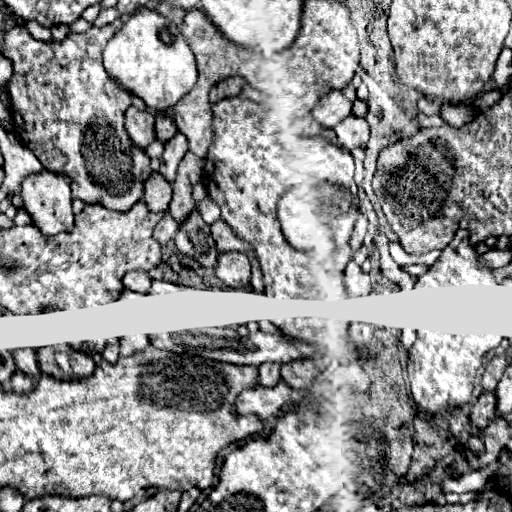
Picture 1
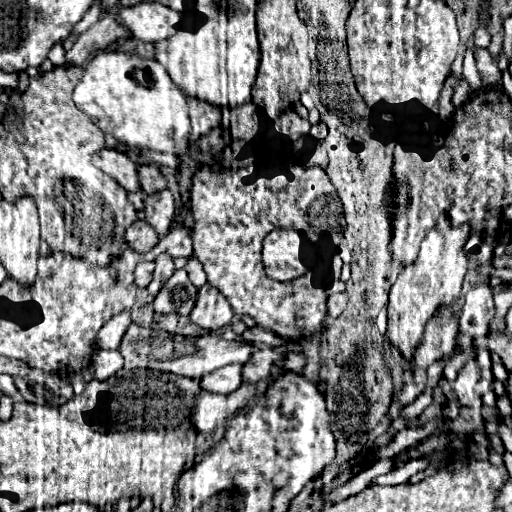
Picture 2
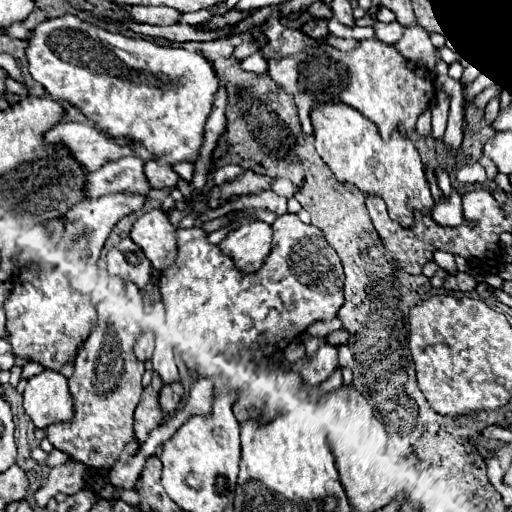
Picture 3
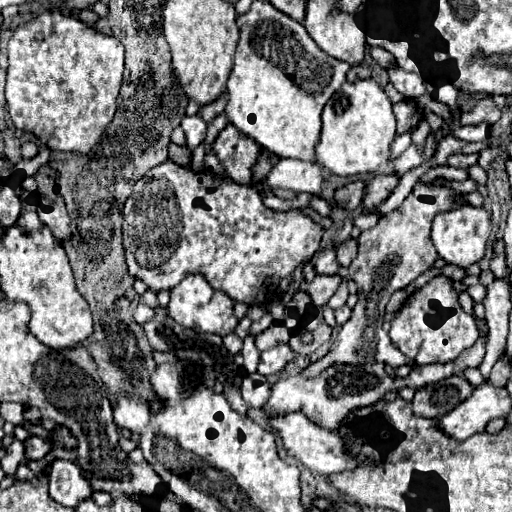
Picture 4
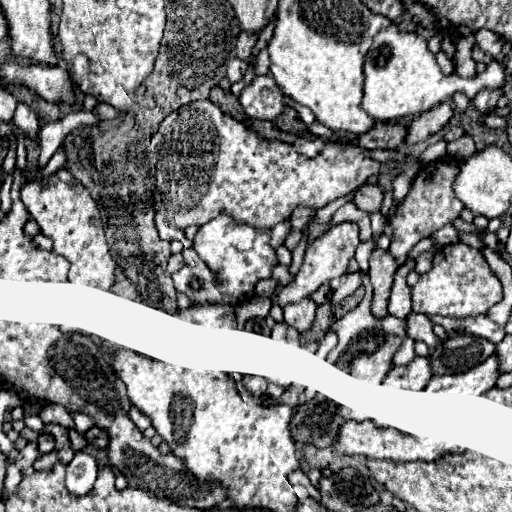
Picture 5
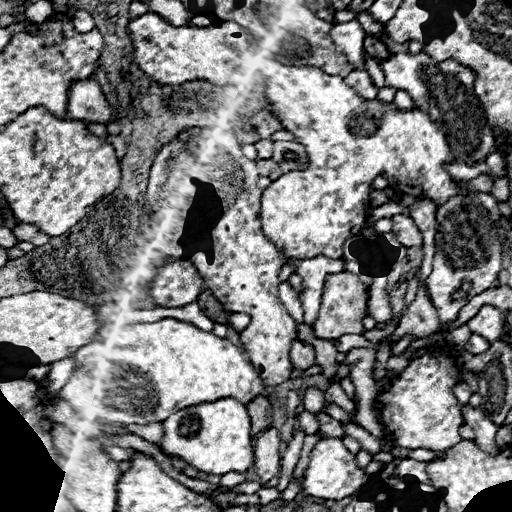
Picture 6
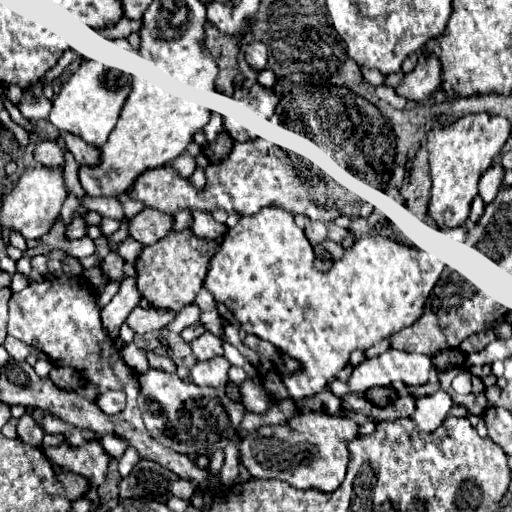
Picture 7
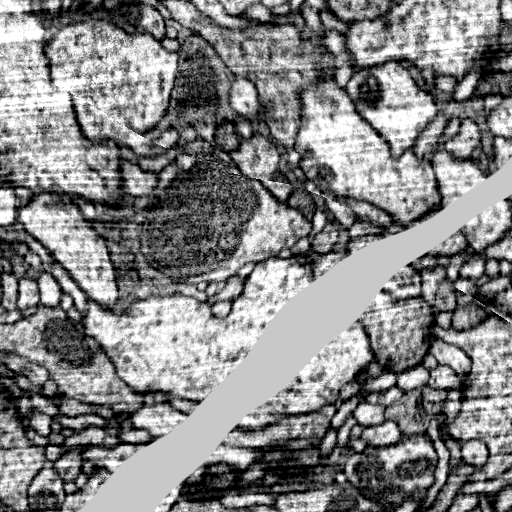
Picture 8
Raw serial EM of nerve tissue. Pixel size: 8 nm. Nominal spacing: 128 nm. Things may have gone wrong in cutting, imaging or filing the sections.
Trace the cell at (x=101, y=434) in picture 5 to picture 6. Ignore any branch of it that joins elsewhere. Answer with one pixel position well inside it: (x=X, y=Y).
(x=373, y=45)

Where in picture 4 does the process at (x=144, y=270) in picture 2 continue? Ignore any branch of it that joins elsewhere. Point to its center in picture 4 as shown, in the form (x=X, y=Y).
(x=320, y=290)

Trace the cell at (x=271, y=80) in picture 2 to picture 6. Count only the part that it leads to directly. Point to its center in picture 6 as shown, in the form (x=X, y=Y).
(x=38, y=328)

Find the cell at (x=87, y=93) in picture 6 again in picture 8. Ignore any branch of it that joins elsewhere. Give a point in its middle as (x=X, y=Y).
(x=137, y=182)

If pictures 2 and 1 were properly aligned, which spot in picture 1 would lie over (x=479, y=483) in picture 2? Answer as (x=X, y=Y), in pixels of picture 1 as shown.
(x=498, y=511)

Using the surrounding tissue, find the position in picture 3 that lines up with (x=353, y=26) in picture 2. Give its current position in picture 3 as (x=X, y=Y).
(x=436, y=398)

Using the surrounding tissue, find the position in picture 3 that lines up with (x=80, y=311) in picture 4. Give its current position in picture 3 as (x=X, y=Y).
(x=342, y=166)

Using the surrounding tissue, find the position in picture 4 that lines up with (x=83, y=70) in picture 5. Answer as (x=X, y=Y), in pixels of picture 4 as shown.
(x=34, y=119)

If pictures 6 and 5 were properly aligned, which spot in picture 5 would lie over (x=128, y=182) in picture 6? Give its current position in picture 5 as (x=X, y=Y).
(x=152, y=89)

